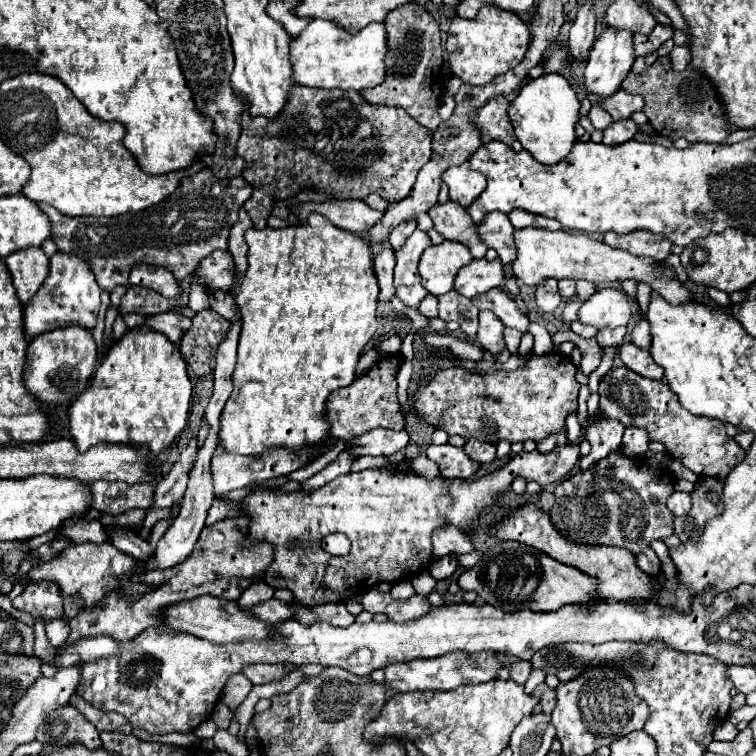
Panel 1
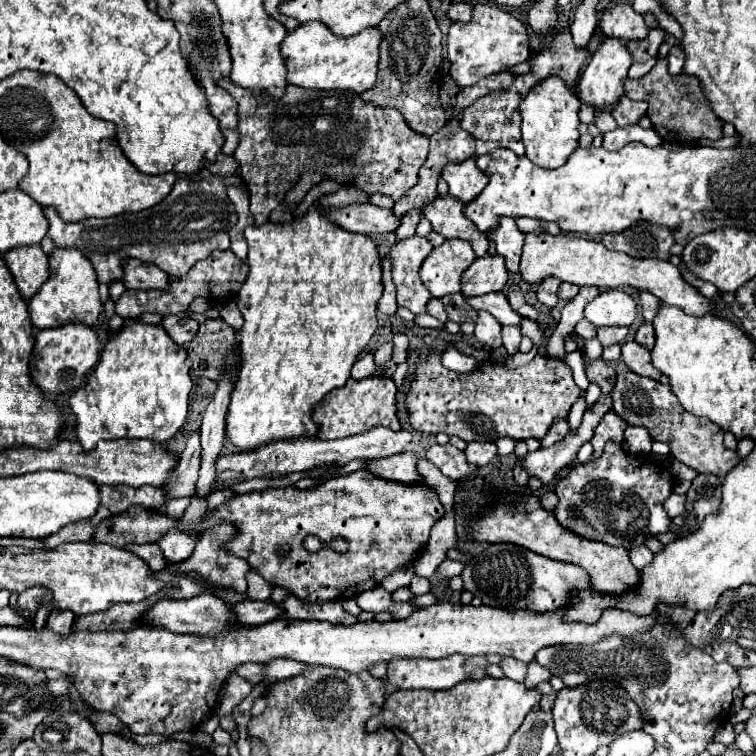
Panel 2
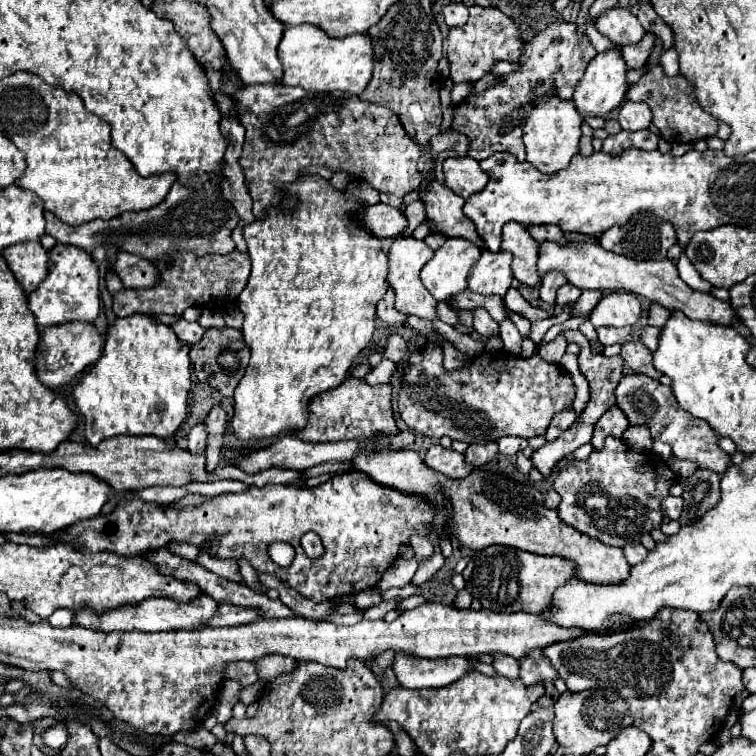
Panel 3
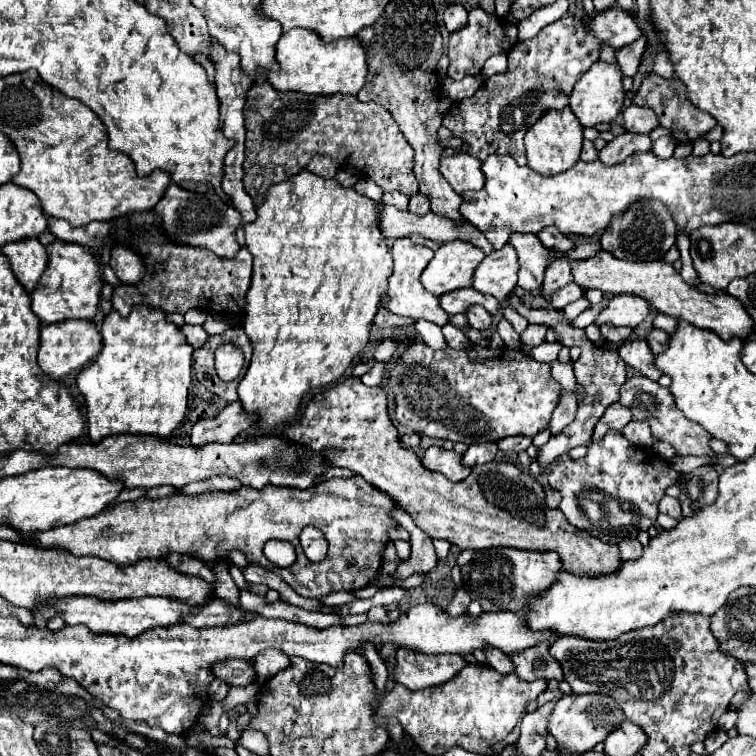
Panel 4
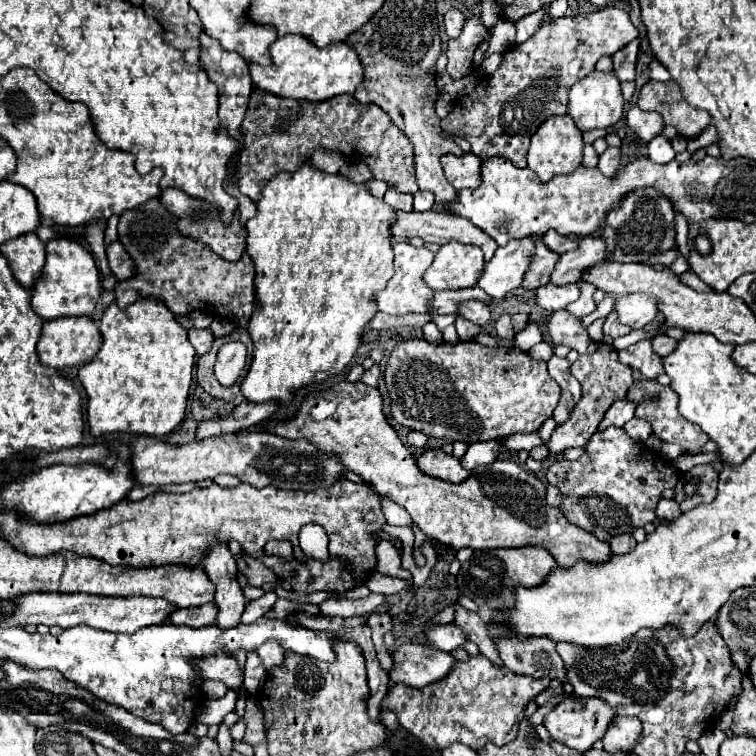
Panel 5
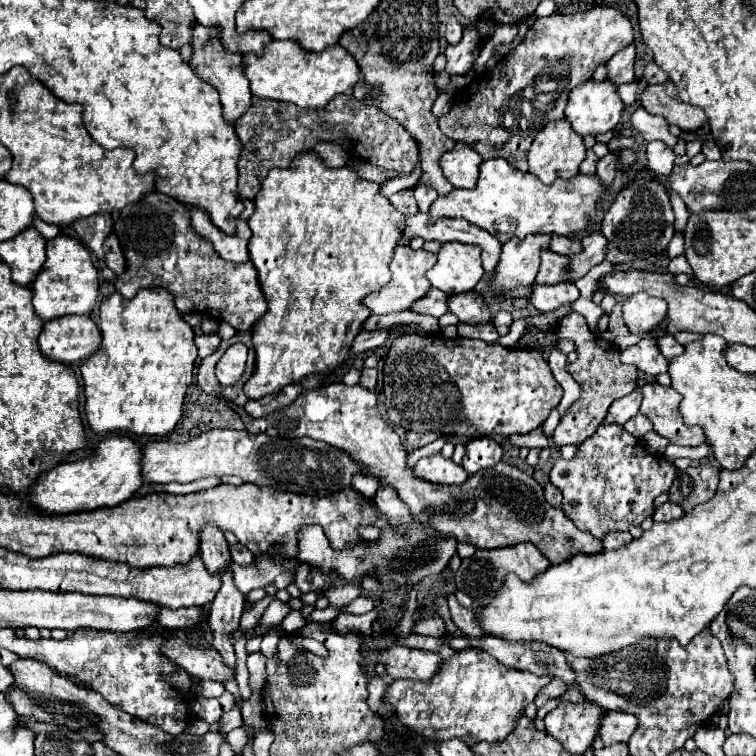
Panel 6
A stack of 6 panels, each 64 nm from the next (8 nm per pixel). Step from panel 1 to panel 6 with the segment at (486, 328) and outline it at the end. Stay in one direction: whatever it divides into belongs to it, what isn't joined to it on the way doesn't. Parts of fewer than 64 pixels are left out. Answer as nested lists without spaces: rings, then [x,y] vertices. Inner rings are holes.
[[[464,292],[454,294],[450,298],[450,312],[454,312],[460,322],[466,324],[486,324],[490,320],[490,308],[478,292]]]

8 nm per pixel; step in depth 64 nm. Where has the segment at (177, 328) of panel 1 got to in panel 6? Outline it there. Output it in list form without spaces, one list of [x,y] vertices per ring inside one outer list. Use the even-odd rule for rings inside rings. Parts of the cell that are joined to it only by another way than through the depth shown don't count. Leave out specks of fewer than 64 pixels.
[[[196,334],[194,336],[194,342],[196,342],[196,348],[198,348],[198,356],[200,358],[206,358],[220,344],[220,338],[216,334]]]

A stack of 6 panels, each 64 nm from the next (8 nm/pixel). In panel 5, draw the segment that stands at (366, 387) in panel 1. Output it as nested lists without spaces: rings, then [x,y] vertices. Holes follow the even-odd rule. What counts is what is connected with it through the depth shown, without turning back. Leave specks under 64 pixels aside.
[[[342,380],[324,390],[324,398],[305,397],[296,416],[270,422],[268,432],[290,440],[306,438],[318,450],[340,456],[344,468],[372,484],[380,496],[406,508],[426,538],[436,538],[454,550],[540,546],[550,550],[562,568],[572,568],[578,560],[596,564],[610,560],[612,552],[608,542],[600,542],[594,534],[570,524],[560,508],[548,506],[546,486],[512,460],[496,460],[488,466],[478,466],[470,472],[468,480],[460,484],[424,474],[412,450],[400,442],[398,432],[388,424],[382,408],[384,400],[378,388],[366,388],[364,382]]]

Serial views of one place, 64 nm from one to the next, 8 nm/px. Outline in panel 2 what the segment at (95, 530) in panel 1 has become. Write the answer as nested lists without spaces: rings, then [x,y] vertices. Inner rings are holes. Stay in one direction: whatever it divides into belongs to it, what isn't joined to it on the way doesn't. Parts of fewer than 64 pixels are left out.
[[[98,508],[98,512],[92,518],[80,520],[80,522],[74,522],[74,524],[60,528],[56,534],[50,534],[44,540],[44,544],[46,544],[46,548],[56,548],[64,542],[92,542],[96,526],[108,516],[110,516],[110,512],[106,508]]]

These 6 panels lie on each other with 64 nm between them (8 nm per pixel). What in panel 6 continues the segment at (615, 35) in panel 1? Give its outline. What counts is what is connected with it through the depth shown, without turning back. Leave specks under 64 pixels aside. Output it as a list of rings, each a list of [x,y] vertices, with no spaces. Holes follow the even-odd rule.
[[[590,78],[570,92],[566,118],[580,136],[604,134],[620,122],[624,102],[616,88],[610,80],[596,82]]]

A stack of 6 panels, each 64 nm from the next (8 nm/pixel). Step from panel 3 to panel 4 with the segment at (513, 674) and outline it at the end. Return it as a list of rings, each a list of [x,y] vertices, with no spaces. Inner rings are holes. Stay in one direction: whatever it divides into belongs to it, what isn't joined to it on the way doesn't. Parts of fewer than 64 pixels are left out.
[[[484,648],[484,654],[488,658],[488,664],[494,670],[498,670],[502,674],[514,674],[514,666],[512,666],[512,660],[510,660],[508,654],[504,654],[504,652],[496,650],[496,648]]]

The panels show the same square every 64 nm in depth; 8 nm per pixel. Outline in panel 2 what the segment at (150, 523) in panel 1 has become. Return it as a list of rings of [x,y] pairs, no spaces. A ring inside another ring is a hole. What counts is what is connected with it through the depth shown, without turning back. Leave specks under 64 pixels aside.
[[[179,498],[168,500],[163,506],[161,506],[157,511],[159,513],[165,514],[171,518],[180,518],[184,510],[190,503],[190,498]]]

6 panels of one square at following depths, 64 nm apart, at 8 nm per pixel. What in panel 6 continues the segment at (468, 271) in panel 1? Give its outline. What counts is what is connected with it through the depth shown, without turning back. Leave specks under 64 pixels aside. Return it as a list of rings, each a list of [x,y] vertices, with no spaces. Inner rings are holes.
[[[526,236],[522,240],[508,240],[502,246],[502,254],[494,272],[490,274],[488,288],[496,294],[502,294],[516,286],[532,284],[540,266],[540,250],[548,248],[548,242],[548,236]]]

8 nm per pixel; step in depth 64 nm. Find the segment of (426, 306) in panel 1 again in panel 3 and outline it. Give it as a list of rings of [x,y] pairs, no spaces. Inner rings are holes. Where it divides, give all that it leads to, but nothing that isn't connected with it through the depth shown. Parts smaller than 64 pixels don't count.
[[[438,302],[438,306],[436,306],[436,314],[438,314],[438,318],[440,318],[442,322],[446,322],[446,324],[450,324],[450,326],[458,324],[458,316],[456,316],[444,302]]]

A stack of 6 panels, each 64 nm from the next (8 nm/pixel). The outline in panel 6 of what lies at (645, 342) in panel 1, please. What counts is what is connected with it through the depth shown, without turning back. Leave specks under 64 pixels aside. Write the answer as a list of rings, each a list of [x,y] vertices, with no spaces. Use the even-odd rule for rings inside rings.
[[[666,334],[666,336],[658,338],[658,350],[664,354],[664,358],[672,360],[672,358],[676,358],[676,356],[680,356],[680,354],[684,352],[684,346],[678,344],[678,342],[674,340],[674,336]]]

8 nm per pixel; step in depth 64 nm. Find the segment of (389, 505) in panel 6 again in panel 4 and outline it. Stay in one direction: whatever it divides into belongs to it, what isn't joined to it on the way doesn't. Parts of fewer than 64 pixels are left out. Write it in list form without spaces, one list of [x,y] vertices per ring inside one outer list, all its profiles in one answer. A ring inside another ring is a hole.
[[[396,510],[394,516],[400,522],[400,526],[410,532],[412,556],[410,556],[410,560],[400,562],[396,566],[396,572],[390,576],[390,580],[392,582],[400,582],[400,580],[410,578],[416,572],[430,572],[436,566],[436,562],[438,562],[438,556],[436,556],[432,540],[414,524],[414,520],[412,520],[412,516],[408,512]]]

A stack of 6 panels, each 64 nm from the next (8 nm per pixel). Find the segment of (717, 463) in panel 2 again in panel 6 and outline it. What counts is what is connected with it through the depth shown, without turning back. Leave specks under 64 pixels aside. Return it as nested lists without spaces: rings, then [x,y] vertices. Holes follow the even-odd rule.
[[[646,382],[640,390],[644,396],[640,414],[650,418],[650,422],[654,424],[654,432],[668,438],[672,444],[682,446],[700,446],[706,442],[700,426],[684,424],[678,412],[680,394],[676,394],[676,390],[658,382]]]

